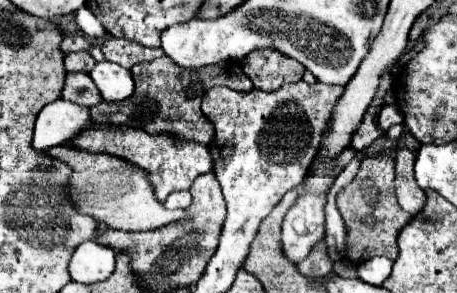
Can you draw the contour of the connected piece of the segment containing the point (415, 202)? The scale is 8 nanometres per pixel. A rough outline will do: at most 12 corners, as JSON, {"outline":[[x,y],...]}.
{"outline":[[396,152],[396,198],[402,210],[416,216],[426,194],[414,180],[416,154]]}

